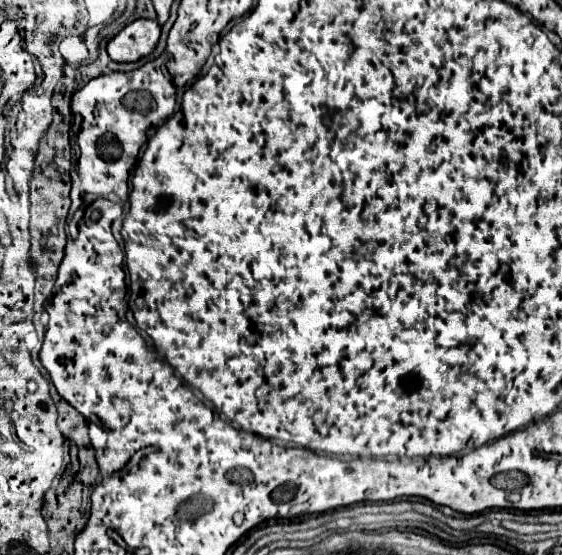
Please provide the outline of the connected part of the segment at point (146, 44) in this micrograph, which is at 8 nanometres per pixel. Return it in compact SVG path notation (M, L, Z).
M139 18L127 24L107 44L107 52L115 62L135 62L153 52L159 36L161 36L161 26L157 20Z

